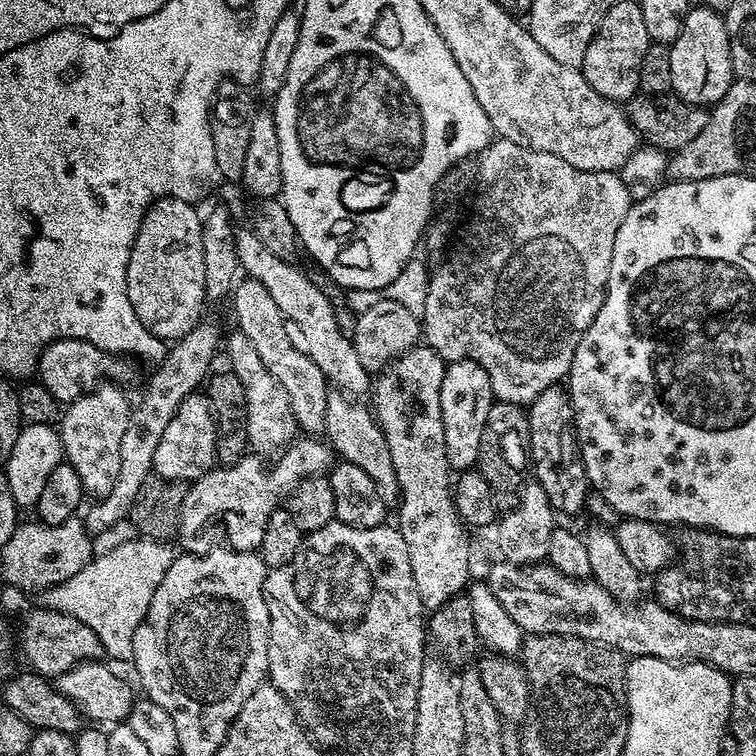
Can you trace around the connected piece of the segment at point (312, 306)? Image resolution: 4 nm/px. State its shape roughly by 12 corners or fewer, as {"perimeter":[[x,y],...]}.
{"perimeter":[[249,227],[235,231],[241,271],[291,324],[290,342],[326,382],[371,391],[329,298]]}

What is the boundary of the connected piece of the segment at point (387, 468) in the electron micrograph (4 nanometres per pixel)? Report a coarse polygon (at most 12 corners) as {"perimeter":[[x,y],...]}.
{"perimeter":[[329,395],[322,432],[359,466],[384,505],[400,499],[380,423],[347,395]]}

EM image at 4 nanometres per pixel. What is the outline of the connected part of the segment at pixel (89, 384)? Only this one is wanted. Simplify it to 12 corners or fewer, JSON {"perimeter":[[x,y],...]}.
{"perimeter":[[85,340],[40,350],[38,382],[67,406],[130,379],[131,359]]}

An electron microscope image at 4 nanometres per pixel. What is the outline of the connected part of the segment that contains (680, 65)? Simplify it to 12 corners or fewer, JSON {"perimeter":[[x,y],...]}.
{"perimeter":[[689,7],[670,46],[672,92],[714,106],[734,79],[717,9]]}

